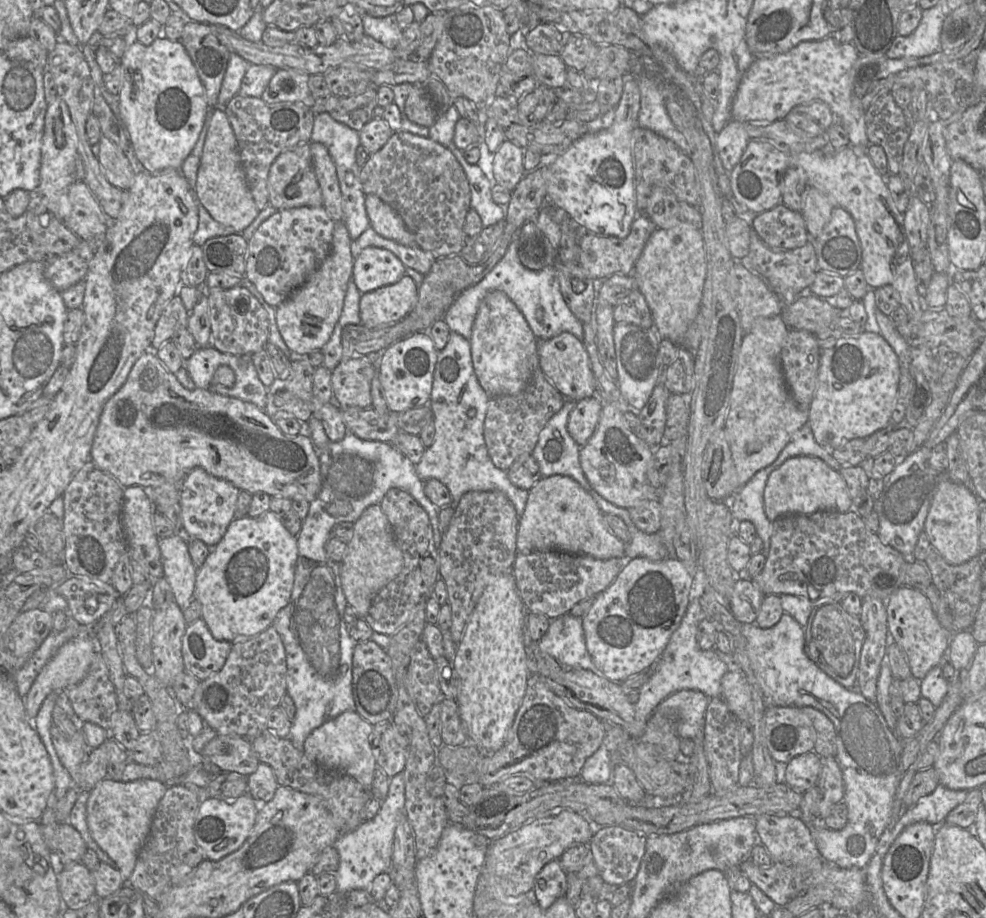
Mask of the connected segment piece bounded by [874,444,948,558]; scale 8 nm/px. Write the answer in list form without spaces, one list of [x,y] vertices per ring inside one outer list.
[[[939,444],[933,448],[921,446],[904,459],[897,460],[892,472],[884,478],[884,488],[874,503],[880,522],[878,536],[883,544],[898,550],[905,558],[913,558],[937,483],[947,476],[948,458],[944,444]]]

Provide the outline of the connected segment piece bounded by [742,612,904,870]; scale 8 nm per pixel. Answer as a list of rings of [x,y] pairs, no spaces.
[[[784,612],[779,622],[771,628],[760,628],[755,623],[744,624],[742,635],[747,639],[747,653],[766,707],[810,706],[823,712],[833,723],[837,745],[835,758],[842,771],[843,801],[848,808],[848,821],[841,830],[828,829],[822,822],[809,826],[812,826],[812,835],[824,860],[844,869],[855,867],[865,870],[876,852],[881,835],[888,828],[893,799],[903,775],[900,758],[904,741],[889,728],[876,703],[865,698],[858,689],[845,688],[833,680],[807,656],[805,628],[791,615]]]

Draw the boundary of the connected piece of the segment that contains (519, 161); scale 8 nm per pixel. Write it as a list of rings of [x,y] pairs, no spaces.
[[[505,139],[494,153],[493,174],[497,184],[513,192],[526,174],[522,147]]]

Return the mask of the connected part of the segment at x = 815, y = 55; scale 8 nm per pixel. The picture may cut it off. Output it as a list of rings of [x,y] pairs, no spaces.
[[[832,36],[802,41],[787,52],[755,57],[743,74],[732,104],[732,120],[775,121],[784,119],[795,106],[819,100],[825,102],[837,122],[846,130],[851,147],[867,150],[865,110],[853,93],[853,65],[859,52],[852,43],[837,42]]]

